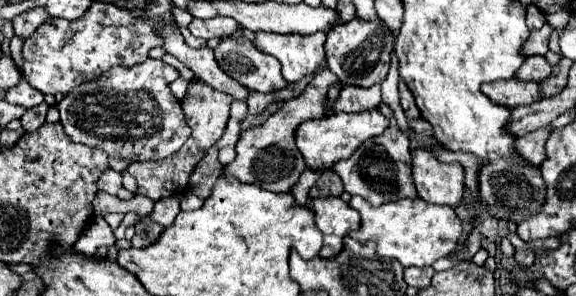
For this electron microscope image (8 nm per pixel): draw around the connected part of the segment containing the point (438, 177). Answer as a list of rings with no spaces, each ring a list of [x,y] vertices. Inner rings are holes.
[[[418,149],[412,155],[412,177],[414,177],[418,197],[422,197],[428,203],[456,207],[462,201],[462,195],[464,195],[464,169],[462,169],[460,163],[442,163],[434,155],[420,153],[420,149]]]

